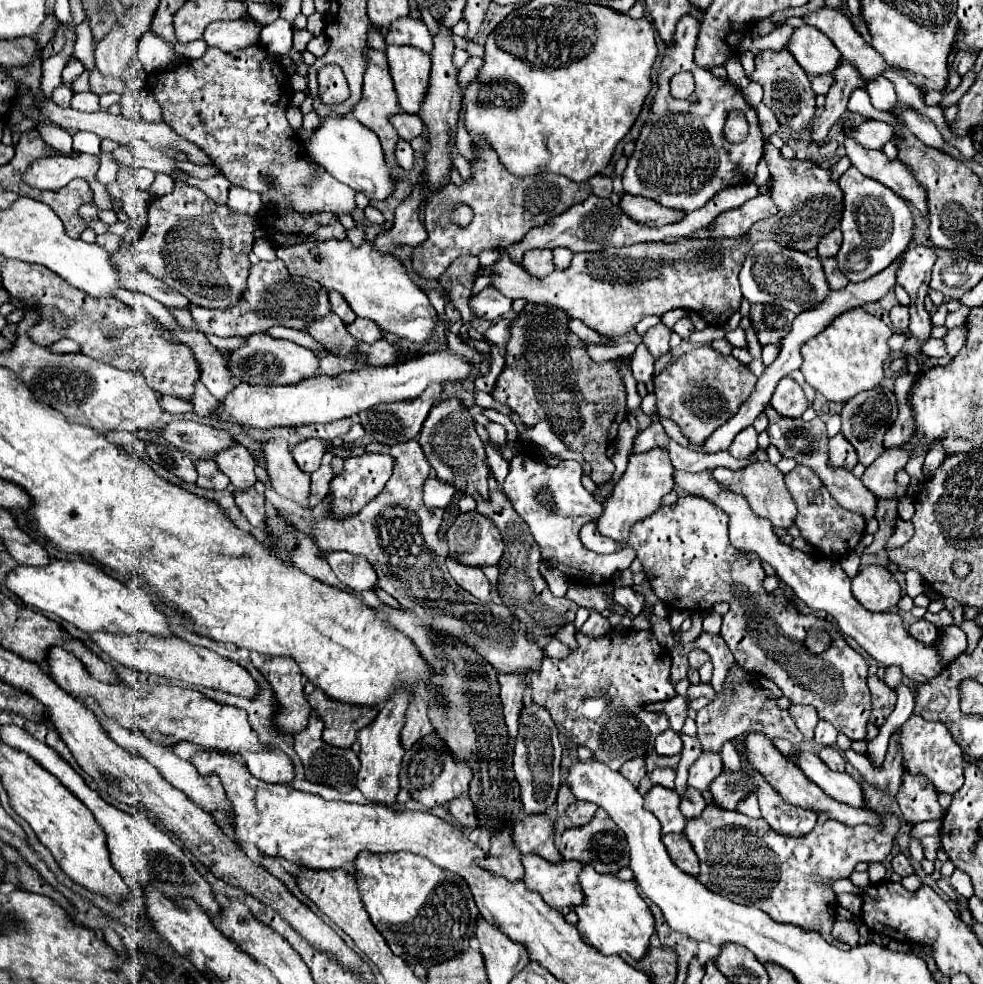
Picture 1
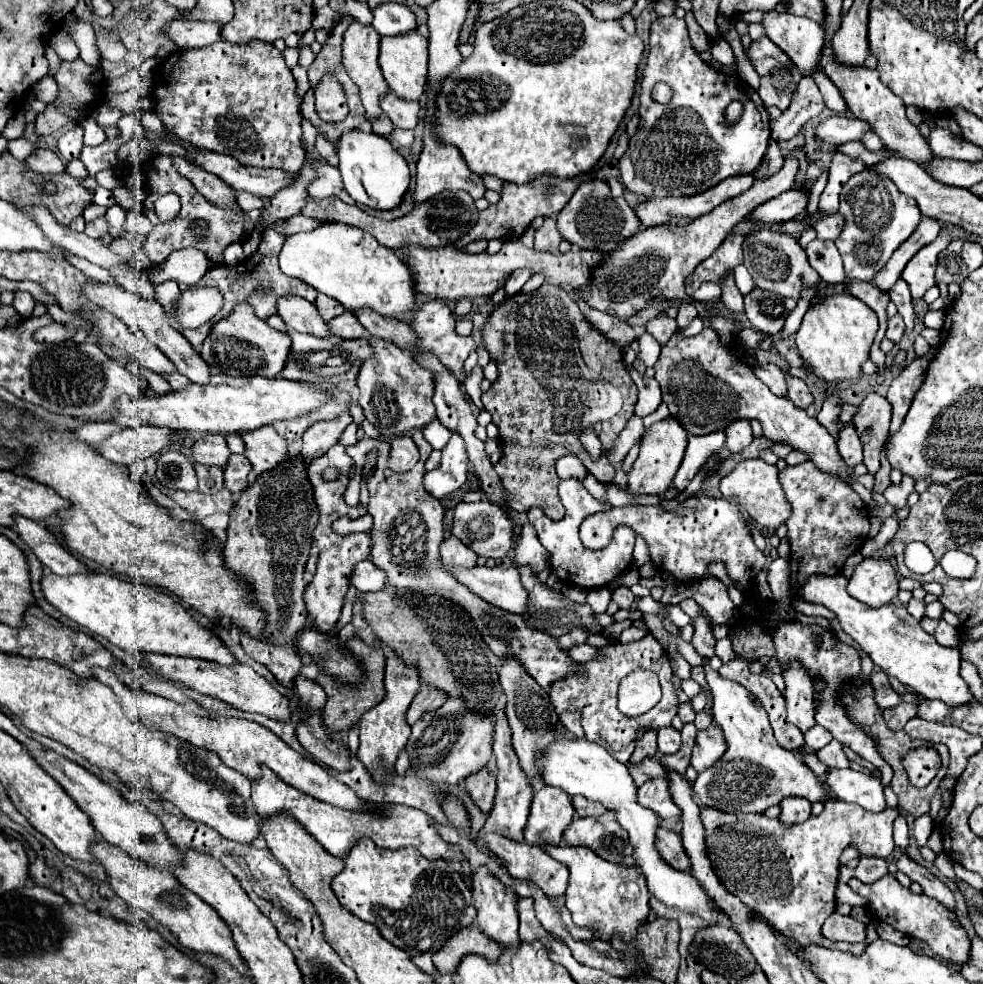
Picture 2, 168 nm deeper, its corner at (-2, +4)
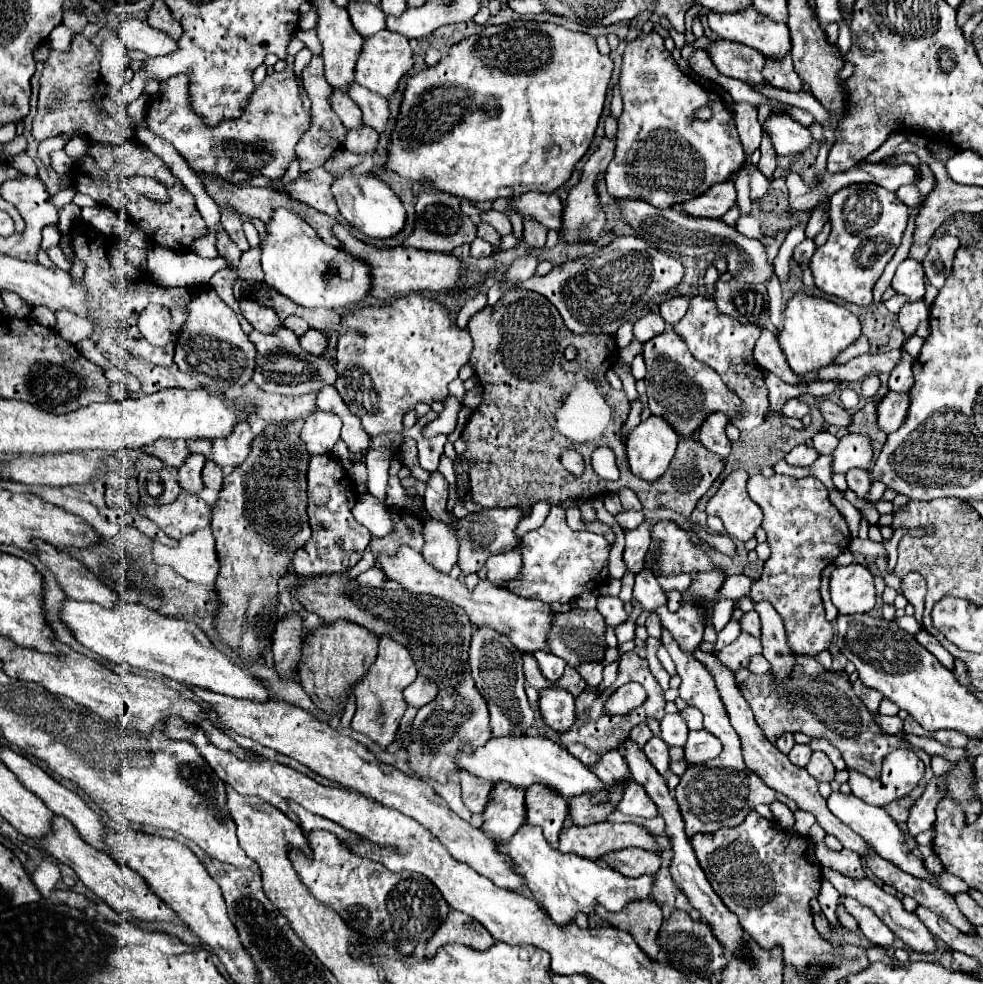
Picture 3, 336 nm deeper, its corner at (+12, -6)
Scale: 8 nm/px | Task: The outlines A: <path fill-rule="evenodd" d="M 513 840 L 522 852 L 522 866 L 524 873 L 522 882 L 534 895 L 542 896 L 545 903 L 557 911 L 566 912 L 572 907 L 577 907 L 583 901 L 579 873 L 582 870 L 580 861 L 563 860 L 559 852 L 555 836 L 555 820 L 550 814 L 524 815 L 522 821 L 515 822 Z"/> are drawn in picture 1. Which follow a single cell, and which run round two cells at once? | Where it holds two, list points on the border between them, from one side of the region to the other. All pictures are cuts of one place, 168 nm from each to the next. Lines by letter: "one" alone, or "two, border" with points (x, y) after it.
A: two, border (523, 854), (534, 852), (550, 862), (560, 862), (562, 859)

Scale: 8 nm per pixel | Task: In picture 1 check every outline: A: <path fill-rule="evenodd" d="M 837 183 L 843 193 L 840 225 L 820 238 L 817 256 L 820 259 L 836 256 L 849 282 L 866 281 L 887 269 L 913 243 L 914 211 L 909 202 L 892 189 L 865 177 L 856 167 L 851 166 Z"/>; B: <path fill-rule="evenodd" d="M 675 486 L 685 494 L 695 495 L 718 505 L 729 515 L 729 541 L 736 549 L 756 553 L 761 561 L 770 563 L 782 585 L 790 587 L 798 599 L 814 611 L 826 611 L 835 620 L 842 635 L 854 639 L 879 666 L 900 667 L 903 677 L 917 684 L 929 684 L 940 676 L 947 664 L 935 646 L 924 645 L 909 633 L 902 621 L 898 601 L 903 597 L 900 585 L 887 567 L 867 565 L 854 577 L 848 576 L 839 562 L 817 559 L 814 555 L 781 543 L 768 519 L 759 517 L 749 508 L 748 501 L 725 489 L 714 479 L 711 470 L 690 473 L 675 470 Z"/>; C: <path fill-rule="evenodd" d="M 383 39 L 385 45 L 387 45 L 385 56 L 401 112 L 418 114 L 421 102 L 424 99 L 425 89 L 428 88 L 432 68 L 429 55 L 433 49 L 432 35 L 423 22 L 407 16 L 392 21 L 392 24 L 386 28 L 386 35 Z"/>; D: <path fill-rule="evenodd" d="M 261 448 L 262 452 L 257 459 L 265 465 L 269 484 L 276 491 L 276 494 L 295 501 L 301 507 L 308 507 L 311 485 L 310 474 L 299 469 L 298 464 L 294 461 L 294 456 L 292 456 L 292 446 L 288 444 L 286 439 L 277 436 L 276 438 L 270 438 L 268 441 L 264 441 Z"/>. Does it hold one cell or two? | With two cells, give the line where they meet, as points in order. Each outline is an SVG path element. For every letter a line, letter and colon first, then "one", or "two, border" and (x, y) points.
A: two, border (839, 227), (842, 240), (837, 253), (834, 255)
B: two, border (851, 578), (851, 594), (863, 606), (872, 611), (896, 609)
C: two, border (387, 46), (389, 44), (411, 45), (429, 53)
D: one

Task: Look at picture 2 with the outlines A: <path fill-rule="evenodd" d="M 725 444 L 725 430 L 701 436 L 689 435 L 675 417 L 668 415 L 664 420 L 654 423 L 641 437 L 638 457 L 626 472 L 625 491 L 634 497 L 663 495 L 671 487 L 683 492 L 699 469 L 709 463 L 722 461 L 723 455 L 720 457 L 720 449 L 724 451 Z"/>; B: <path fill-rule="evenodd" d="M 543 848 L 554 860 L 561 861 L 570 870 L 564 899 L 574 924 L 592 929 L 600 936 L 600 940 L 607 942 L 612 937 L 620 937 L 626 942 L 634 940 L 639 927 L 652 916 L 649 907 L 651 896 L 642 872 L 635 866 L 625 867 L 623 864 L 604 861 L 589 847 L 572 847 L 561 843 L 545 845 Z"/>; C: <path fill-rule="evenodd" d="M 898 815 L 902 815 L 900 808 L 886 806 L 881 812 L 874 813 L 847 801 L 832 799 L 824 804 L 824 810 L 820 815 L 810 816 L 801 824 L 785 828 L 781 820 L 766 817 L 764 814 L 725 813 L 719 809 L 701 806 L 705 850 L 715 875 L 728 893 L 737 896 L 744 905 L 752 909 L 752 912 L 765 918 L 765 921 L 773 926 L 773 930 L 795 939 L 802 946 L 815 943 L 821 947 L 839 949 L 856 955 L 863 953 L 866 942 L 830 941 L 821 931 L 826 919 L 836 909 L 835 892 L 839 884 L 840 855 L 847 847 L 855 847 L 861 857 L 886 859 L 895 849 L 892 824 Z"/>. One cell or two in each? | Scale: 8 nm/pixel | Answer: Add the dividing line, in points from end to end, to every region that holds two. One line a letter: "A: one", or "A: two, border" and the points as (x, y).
A: two, border (688, 434), (681, 463), (671, 480), (672, 486)
B: one
C: one

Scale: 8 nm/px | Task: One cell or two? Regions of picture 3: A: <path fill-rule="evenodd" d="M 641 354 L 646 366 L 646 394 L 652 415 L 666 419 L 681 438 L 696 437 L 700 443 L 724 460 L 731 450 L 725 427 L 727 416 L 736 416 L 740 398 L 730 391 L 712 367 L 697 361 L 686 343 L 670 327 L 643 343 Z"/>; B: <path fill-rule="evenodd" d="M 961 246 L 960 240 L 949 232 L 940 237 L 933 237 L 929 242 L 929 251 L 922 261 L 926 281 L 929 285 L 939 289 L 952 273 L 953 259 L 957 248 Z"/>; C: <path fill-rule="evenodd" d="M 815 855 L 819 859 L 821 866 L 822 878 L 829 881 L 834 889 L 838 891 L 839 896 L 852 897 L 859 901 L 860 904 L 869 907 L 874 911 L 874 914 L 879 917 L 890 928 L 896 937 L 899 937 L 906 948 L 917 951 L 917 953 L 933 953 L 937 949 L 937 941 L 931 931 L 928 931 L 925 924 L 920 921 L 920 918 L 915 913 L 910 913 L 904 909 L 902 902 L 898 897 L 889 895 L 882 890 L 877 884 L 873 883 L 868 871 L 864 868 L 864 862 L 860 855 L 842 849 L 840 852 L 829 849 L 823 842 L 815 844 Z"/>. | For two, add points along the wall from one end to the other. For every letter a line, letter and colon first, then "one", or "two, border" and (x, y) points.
A: two, border (727, 415), (720, 410), (710, 412), (699, 425), (696, 436)
B: one
C: two, border (822, 866), (833, 868), (853, 878), (868, 875)

